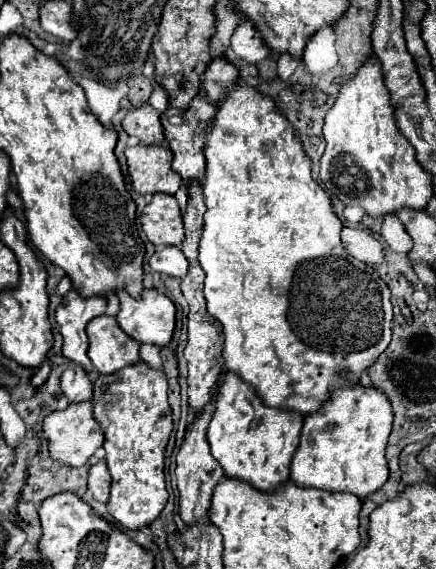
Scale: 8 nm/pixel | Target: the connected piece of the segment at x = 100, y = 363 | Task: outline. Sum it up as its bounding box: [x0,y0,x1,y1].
[87,315,139,375]

